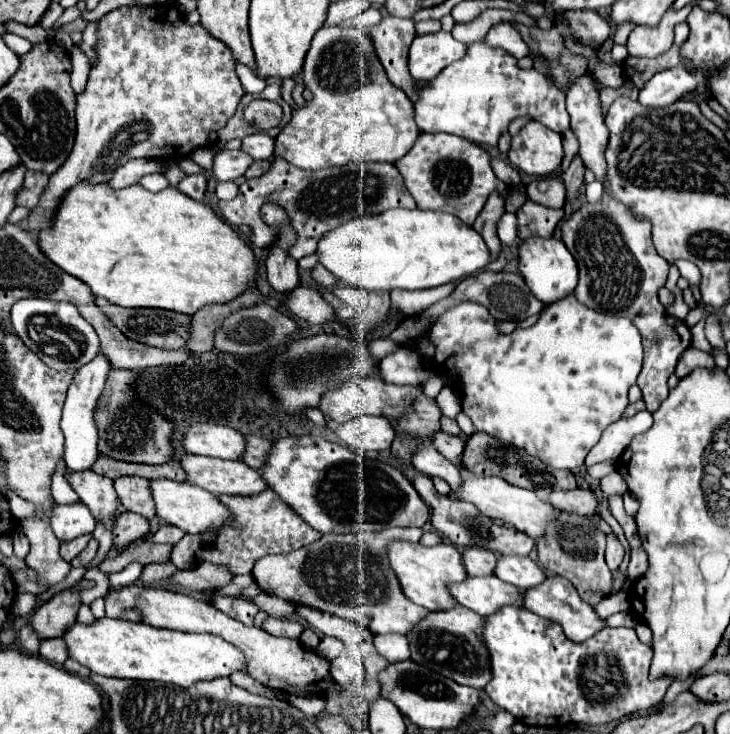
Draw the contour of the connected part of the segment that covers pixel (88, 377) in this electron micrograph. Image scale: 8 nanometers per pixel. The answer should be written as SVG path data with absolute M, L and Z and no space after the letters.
M99 354L93 362L85 364L81 370L77 370L77 376L75 376L73 384L69 386L65 408L63 408L61 428L63 428L63 434L65 434L65 454L63 454L63 458L65 458L67 468L71 472L91 470L91 466L99 458L99 452L97 452L97 428L95 428L95 422L93 422L93 410L95 410L97 398L101 394L101 388L105 386L109 370L111 370L109 362L105 360L105 356Z

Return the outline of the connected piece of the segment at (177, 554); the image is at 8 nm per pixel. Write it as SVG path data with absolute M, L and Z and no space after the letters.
M273 490L261 492L261 496L219 496L219 500L231 508L233 520L229 520L227 528L223 528L219 534L205 534L205 536L189 536L175 544L171 552L171 562L177 568L189 570L201 562L215 562L225 564L229 570L239 574L249 574L253 570L253 564L269 554L287 554L293 550L299 550L315 540L321 538L321 532L305 524L305 520L287 504L281 504L281 498Z

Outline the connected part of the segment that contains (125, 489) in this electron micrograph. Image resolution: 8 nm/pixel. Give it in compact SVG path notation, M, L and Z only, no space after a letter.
M121 476L115 480L115 490L119 494L121 504L135 514L141 514L145 518L153 518L157 514L153 504L153 494L149 490L149 482L145 478L133 478L133 476Z

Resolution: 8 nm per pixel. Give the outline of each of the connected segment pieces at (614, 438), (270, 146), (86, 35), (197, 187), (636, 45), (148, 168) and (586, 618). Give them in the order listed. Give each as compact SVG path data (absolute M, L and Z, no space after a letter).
M643 410L633 418L621 418L609 425L609 428L603 432L601 440L587 454L587 466L593 466L603 460L619 458L621 452L624 452L630 444L631 438L637 436L639 432L645 432L651 424L653 424L653 416L647 410Z
M257 132L257 134L245 136L241 148L249 156L253 156L255 160L271 160L273 158L273 150L275 150L275 140L271 136L267 136L265 132Z
M93 20L93 22L87 24L87 28L85 28L85 32L83 32L83 38L81 38L81 42L77 44L77 48L89 58L91 66L95 66L95 60L97 60L97 54L95 54L97 40L99 40L99 38L97 38L97 20Z
M203 174L199 176L185 176L179 186L177 186L183 194L191 196L193 200L203 200L203 194L205 194L205 188L207 188L207 178Z
M687 4L685 8L681 8L677 12L667 12L657 28L637 26L629 34L629 40L627 40L629 56L653 58L653 56L661 56L661 52L667 52L673 42L673 26L683 22L687 18L687 14L691 12L691 8L693 6Z
M131 160L131 164L125 164L121 166L113 178L109 180L109 186L113 190L121 190L121 188L127 188L127 186L133 186L137 184L137 180L145 174L151 174L151 172L159 172L159 164L155 160Z
M549 576L545 584L539 584L537 588L523 592L523 602L525 602L525 608L535 612L537 616L545 616L551 622L561 624L565 636L575 642L585 642L587 638L591 638L593 634L605 628L605 620L593 610L591 604L585 604L577 594L577 590L573 588L573 584L561 576Z

